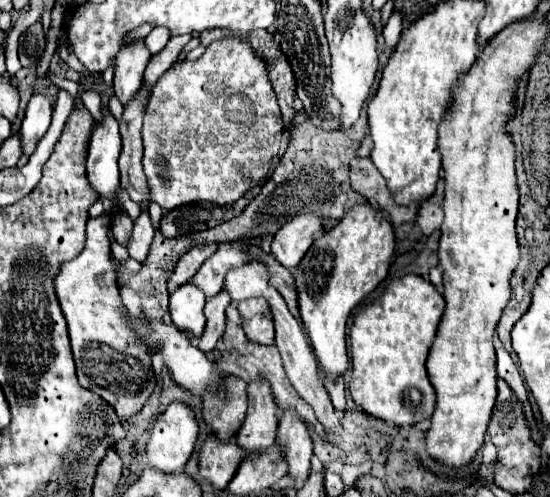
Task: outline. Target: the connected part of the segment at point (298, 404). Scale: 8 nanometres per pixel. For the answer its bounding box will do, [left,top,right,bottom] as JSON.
[213,304,341,462]

